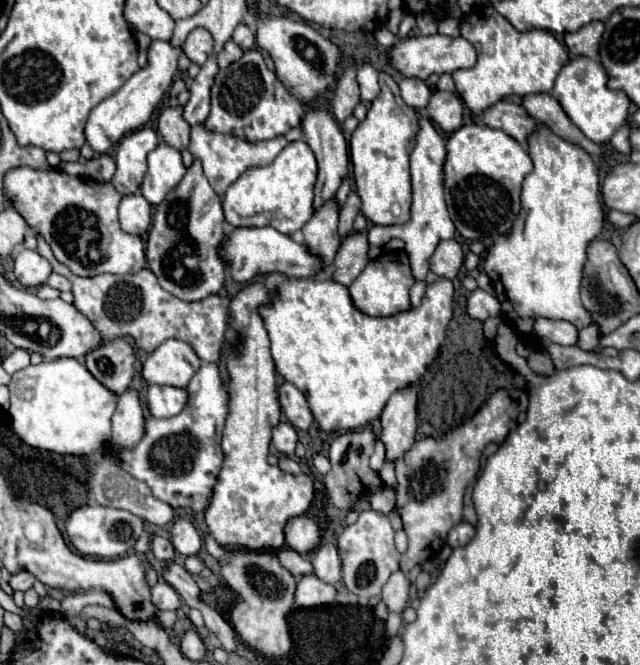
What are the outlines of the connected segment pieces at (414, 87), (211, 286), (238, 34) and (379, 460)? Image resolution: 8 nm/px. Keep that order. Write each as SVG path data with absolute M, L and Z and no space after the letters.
M404 77L400 83L400 91L402 91L404 103L408 103L410 107L414 107L418 111L424 111L430 97L432 97L430 85L422 79L416 79L416 77L410 77L410 79Z
M194 159L188 167L184 179L166 195L166 199L156 205L154 223L148 233L148 245L146 245L146 259L150 269L154 271L158 283L172 295L184 301L196 301L206 299L208 295L214 295L224 285L224 269L226 261L220 255L220 243L226 239L224 233L224 213L222 213L222 201L220 195L210 187L204 171L202 161Z
M240 23L240 25L234 29L234 33L232 33L232 41L238 43L238 45L242 47L242 51L248 51L248 49L254 47L254 33L252 33L252 29L250 29L248 25Z
M376 429L376 449L374 449L374 455L372 455L372 459L370 459L372 469L380 471L380 467L382 467L382 463L384 463L384 459L386 459L386 449L384 449L382 439L380 439L380 431Z

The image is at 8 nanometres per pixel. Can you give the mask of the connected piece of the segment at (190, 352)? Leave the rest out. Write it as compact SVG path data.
M168 339L158 345L144 361L142 375L152 385L186 387L188 379L198 371L200 359L194 349L178 339Z

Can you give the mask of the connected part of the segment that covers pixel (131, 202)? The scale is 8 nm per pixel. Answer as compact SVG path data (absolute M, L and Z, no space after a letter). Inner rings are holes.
M126 195L120 203L120 227L130 235L146 235L152 223L152 207L142 195Z

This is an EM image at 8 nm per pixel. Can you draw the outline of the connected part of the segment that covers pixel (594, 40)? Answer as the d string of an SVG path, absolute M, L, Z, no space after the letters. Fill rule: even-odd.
M592 21L584 25L580 31L566 33L564 43L572 55L586 55L586 57L598 59L598 47L600 47L602 33L604 33L604 23Z

